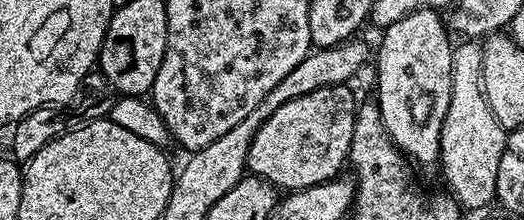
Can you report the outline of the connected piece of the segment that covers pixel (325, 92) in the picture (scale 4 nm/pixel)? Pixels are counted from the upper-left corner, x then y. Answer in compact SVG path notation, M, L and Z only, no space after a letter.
M349 84L320 87L320 91L300 95L268 115L252 139L247 170L255 177L271 181L282 191L307 189L335 180L350 156L356 112L356 100L350 88Z

